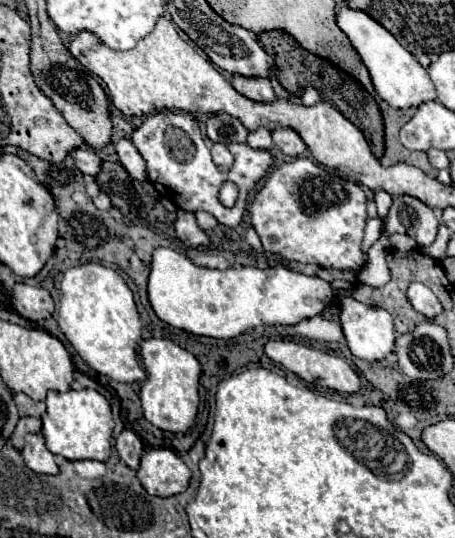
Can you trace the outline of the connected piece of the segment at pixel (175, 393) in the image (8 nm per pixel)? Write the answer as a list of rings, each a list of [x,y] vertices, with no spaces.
[[[149,338],[141,344],[141,358],[147,370],[147,380],[141,386],[141,404],[145,418],[165,432],[185,432],[195,424],[199,406],[199,360],[165,338]]]

